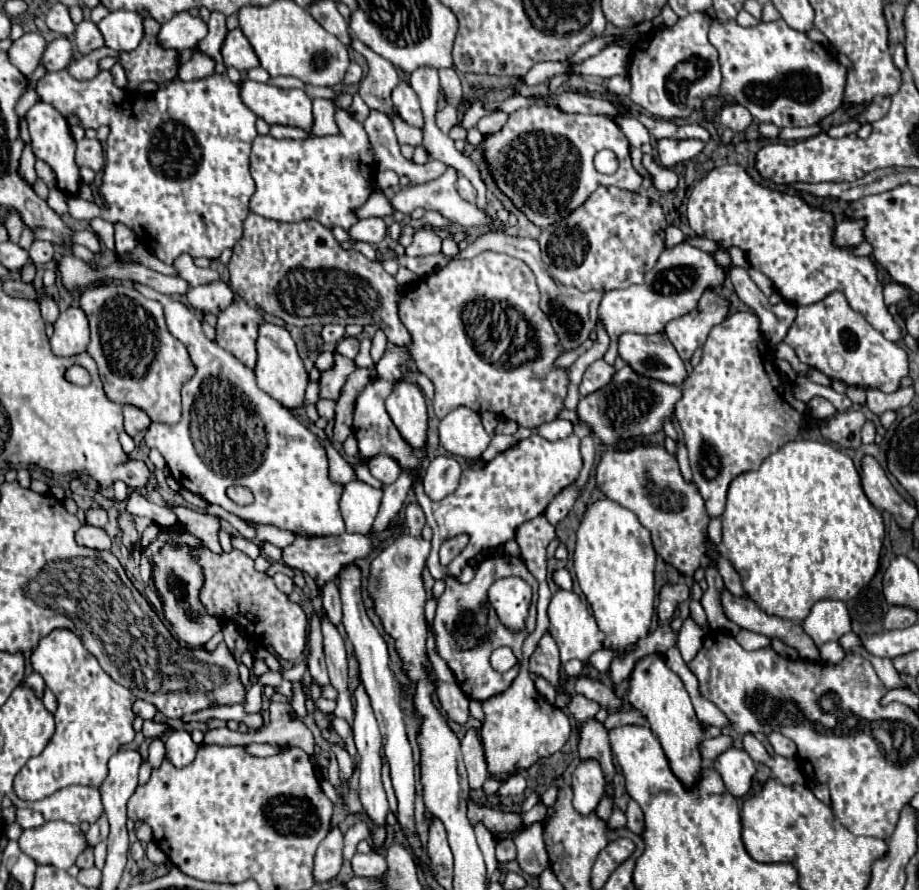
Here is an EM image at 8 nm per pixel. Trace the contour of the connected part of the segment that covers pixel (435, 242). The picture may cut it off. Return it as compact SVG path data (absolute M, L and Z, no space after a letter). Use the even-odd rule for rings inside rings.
M427 225L419 227L413 235L413 243L405 249L407 255L417 257L417 255L435 255L441 251L441 237L435 235L433 229L429 229Z

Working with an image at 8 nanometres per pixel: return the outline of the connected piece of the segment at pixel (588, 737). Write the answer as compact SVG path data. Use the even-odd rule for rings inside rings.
M589 717L587 721L583 721L577 727L577 735L579 735L579 757L581 759L597 759L605 771L605 779L607 779L607 791L613 793L611 787L611 779L613 779L613 761L611 761L611 747L609 747L609 737L607 737L607 729L603 727L601 721L597 721L595 717Z

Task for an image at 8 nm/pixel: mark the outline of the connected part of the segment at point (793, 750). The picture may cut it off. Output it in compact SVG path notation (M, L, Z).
M769 733L767 739L769 739L769 743L771 743L771 747L775 749L777 755L787 757L787 759L795 759L797 757L797 747L795 747L795 743L791 739L783 737L781 733Z

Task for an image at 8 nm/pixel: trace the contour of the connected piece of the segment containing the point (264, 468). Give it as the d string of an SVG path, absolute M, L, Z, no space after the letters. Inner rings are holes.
M133 283L133 287L163 305L165 319L169 331L187 347L191 361L197 373L183 385L183 417L177 425L161 425L151 423L145 433L147 447L155 447L167 461L171 475L191 493L201 495L205 501L221 505L225 511L255 523L271 523L279 529L287 529L295 535L305 537L329 537L329 535L343 535L345 525L339 511L339 499L343 485L329 479L329 461L323 443L315 433L311 433L305 425L301 425L295 415L269 397L265 391L257 387L255 373L247 369L233 353L221 349L215 341L209 341L201 331L201 321L197 315L181 301L175 301L169 295L157 293L155 289ZM243 485L247 487L255 501L251 505L237 505L227 497L227 487Z

